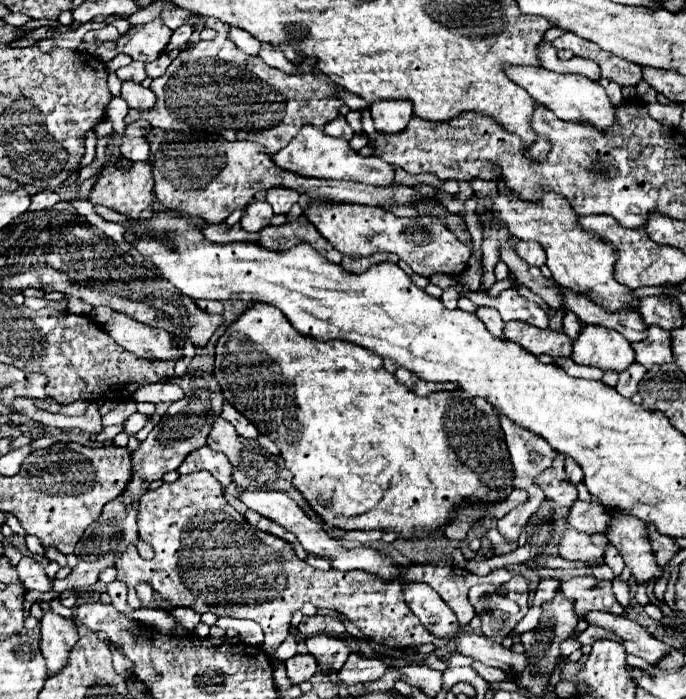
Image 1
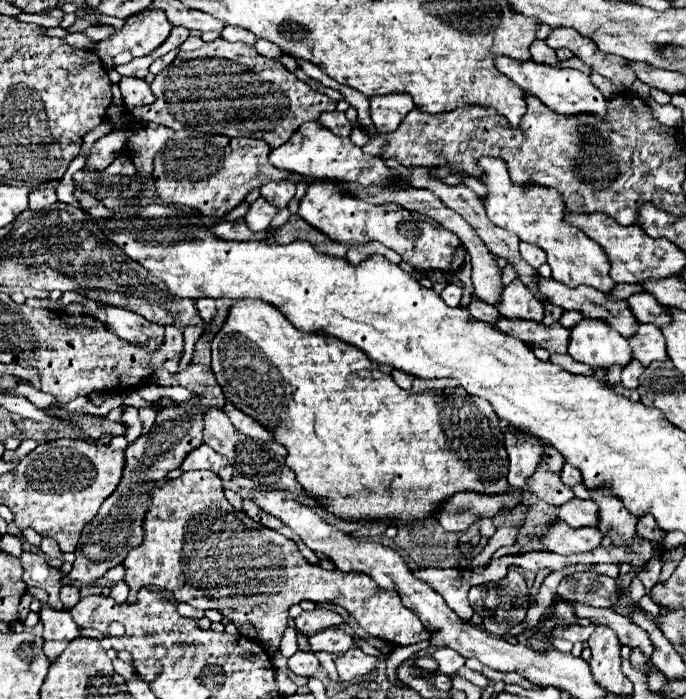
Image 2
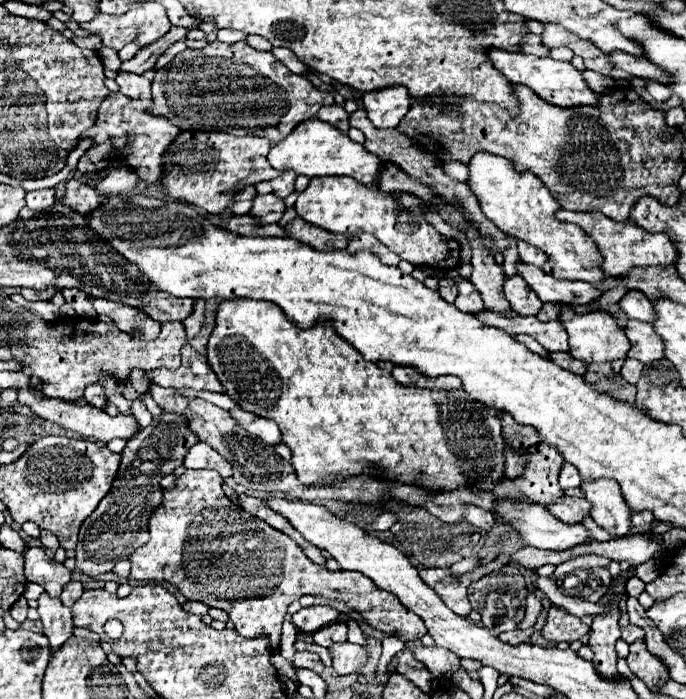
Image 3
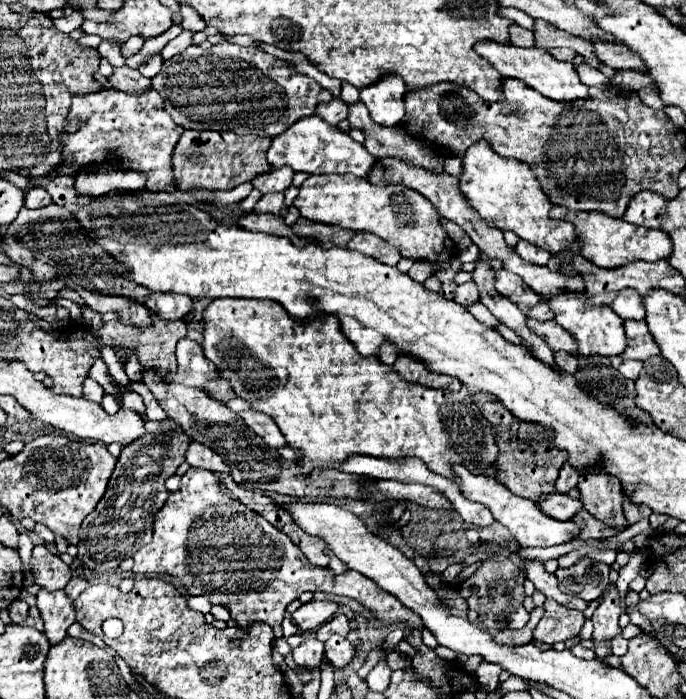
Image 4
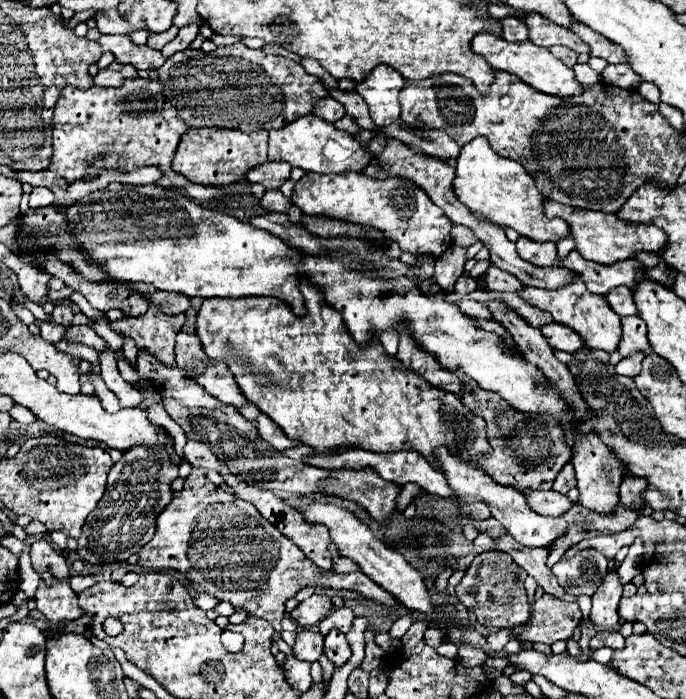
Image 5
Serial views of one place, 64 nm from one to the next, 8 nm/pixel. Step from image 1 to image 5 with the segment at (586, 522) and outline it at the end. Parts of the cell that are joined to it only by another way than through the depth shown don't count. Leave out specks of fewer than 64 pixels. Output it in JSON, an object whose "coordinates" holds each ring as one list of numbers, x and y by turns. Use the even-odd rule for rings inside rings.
{"coordinates":[[528,490,524,492,524,496,530,508,542,516,562,516,564,512,568,512,568,508,572,508,572,500,554,490]]}

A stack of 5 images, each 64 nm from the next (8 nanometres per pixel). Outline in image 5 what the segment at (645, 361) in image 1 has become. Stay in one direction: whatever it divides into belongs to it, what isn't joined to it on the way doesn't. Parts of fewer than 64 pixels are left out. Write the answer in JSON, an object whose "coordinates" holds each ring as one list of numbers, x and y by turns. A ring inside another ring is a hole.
{"coordinates":[[626,316,622,318,622,328,624,328,624,334,622,334,622,340,620,340,620,356,622,358,628,358,636,352,648,356,652,352,652,346,648,344,648,338,646,338,646,328,644,328,644,320,640,320,638,316]]}

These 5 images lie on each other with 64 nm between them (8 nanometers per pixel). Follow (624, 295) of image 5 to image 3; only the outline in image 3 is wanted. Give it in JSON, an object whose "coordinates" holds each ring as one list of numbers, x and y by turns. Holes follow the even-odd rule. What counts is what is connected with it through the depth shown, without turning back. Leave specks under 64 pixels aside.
{"coordinates":[[630,290,618,304,628,318,642,320,642,322,656,320,656,312,652,312,652,302,638,290]]}

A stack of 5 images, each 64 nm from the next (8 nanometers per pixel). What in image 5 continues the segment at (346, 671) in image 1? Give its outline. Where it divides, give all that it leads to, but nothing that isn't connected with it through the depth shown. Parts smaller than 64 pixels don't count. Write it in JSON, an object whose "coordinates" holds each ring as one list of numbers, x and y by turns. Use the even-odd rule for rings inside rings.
{"coordinates":[[332,630,328,636,326,636,326,644,324,644,324,654,328,656,328,660,334,664,334,666,342,666,350,660,350,644,346,640,346,636,338,630]]}

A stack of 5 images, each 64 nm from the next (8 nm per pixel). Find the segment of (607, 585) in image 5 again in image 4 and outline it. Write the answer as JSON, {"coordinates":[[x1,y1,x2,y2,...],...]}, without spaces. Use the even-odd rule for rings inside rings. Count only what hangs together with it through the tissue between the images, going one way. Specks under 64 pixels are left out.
{"coordinates":[[606,588,602,596,604,600,600,602,600,606,596,608,592,616,592,624,594,624,592,640,594,640,594,650,596,650,598,660,606,664,604,658,612,654,612,648,606,642,622,632,622,628,618,626,618,616,622,612,622,606,620,606,620,596,616,588]]}

